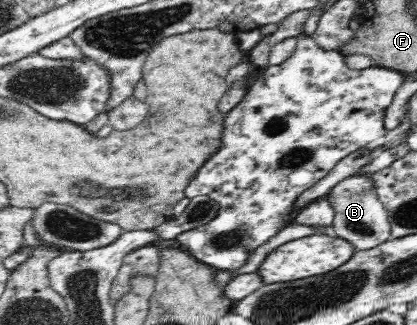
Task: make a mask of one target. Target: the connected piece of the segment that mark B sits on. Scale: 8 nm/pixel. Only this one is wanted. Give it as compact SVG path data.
M357 173L341 180L326 196L332 205L330 224L334 235L352 243L357 251L376 248L393 239L388 213L374 188L373 179L368 173Z

